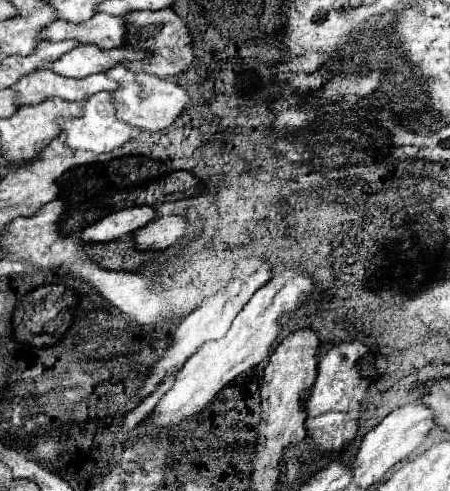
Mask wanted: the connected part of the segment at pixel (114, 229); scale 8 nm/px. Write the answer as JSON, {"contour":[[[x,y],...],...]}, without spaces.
{"contour":[[[133,206],[119,212],[113,212],[95,224],[77,232],[77,238],[85,242],[111,242],[129,238],[141,224],[147,224],[155,218],[155,208],[151,206]]]}

